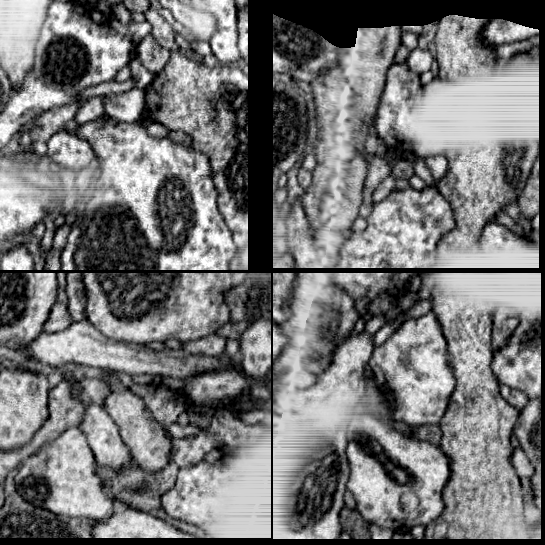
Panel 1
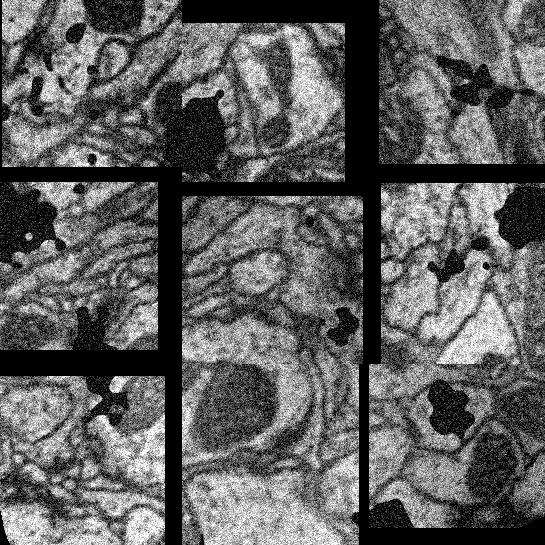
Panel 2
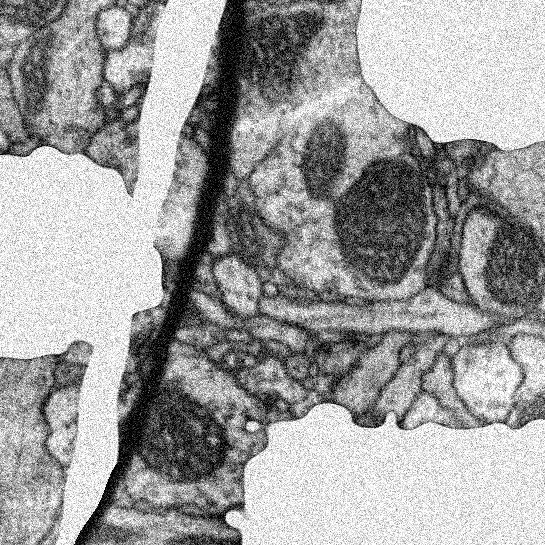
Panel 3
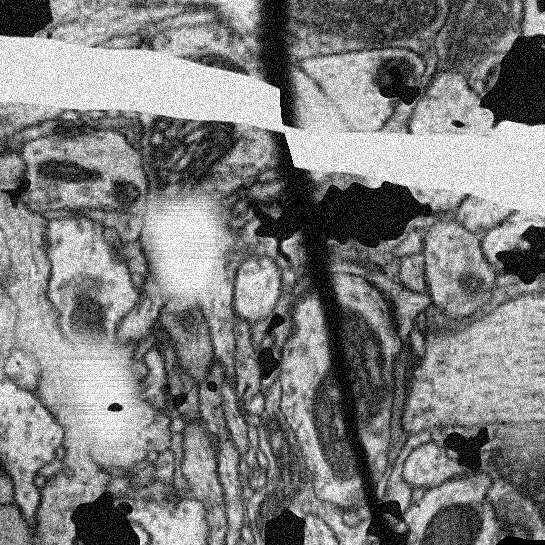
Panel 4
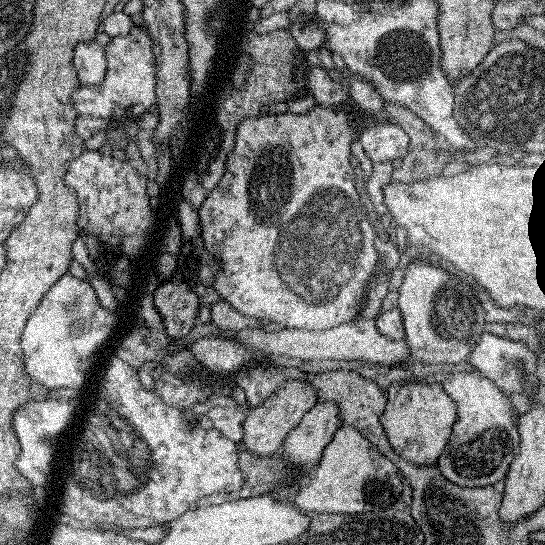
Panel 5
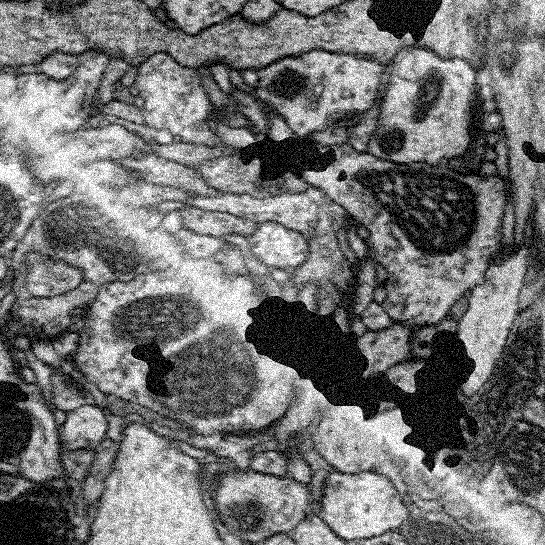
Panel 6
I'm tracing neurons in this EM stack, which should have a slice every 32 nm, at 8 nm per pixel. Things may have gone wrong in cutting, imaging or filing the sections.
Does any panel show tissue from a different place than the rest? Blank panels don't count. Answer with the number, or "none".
none

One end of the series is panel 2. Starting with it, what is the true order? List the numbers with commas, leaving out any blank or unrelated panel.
2, 4, 6, 5, 1, 3

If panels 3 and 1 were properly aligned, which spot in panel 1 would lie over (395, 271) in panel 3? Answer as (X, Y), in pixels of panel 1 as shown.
(117, 310)

